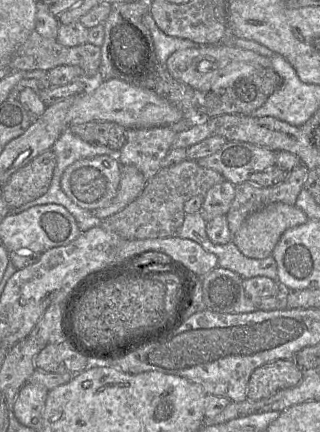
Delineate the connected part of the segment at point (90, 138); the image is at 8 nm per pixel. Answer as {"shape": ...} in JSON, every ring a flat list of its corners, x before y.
{"shape":[[88,122,67,128,74,136,92,146,104,146,119,151,126,142,126,130,114,122]]}

